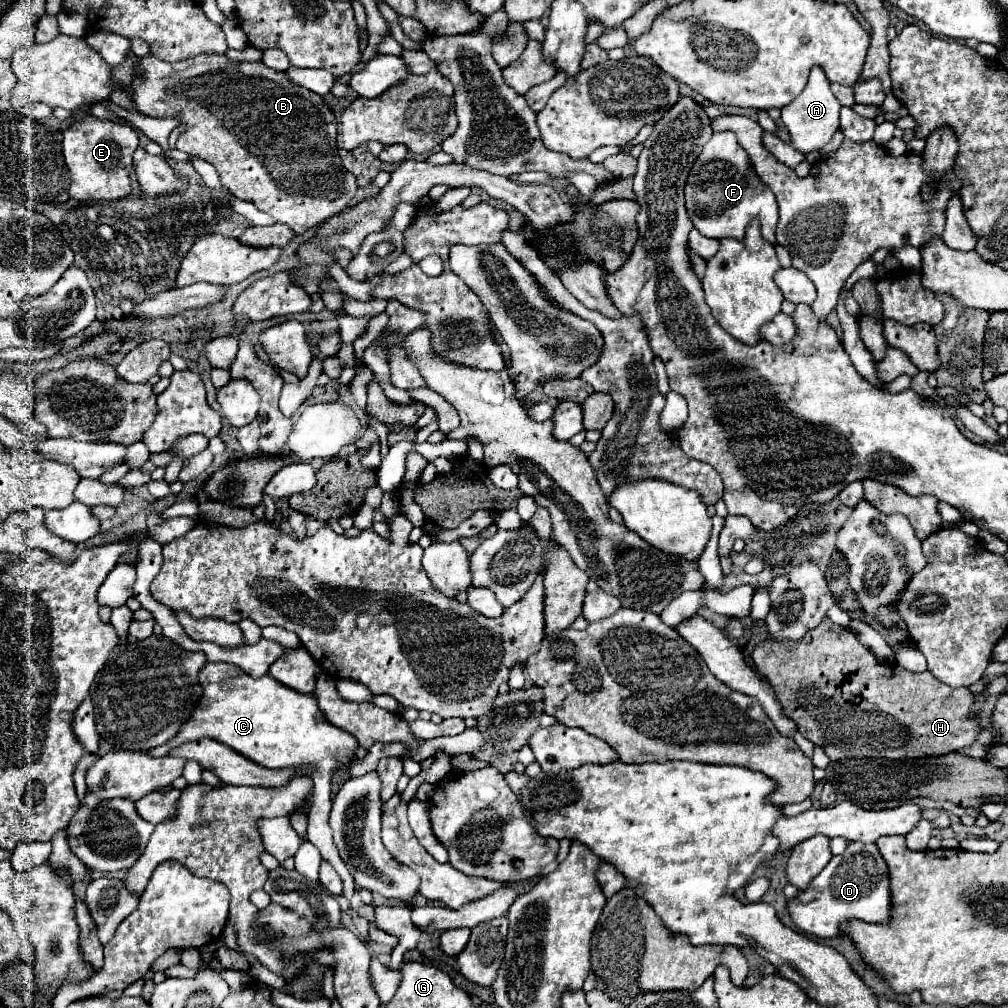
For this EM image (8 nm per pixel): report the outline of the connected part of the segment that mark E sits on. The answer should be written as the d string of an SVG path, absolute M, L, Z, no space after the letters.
M87 116L63 132L63 156L71 170L71 198L87 200L119 200L131 194L133 152L139 146L139 134L133 126L119 120L99 120Z

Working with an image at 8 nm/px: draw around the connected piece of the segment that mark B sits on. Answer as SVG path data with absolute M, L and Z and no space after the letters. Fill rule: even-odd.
M147 54L145 58L139 58L139 74L133 78L133 82L129 84L131 88L131 100L135 104L135 108L141 114L147 116L179 116L181 124L185 126L185 132L179 134L177 138L177 148L183 152L189 152L191 156L197 156L209 164L213 164L221 176L223 186L237 198L253 202L257 210L271 214L277 222L287 224L295 234L305 234L309 228L313 228L317 222L331 218L341 206L349 204L357 192L357 184L355 184L355 176L343 168L339 152L337 152L337 120L335 114L329 110L329 106L323 102L323 98L311 90L305 90L301 86L297 86L295 82L289 82L289 78L285 78L285 72L267 68L263 62L233 62L229 60L225 54L199 54L199 58L185 58L181 62L165 62L153 54Z

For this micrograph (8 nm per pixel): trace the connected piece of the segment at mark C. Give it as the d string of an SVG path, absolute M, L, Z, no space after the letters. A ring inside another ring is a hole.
M207 662L201 668L199 682L203 688L203 698L197 704L197 710L193 710L193 718L189 718L189 722L181 726L181 734L175 734L163 746L147 750L147 754L165 756L175 746L187 740L213 738L233 748L241 756L257 762L263 768L281 770L281 768L315 766L311 776L317 784L317 792L313 796L313 808L307 814L309 816L307 838L319 848L323 860L327 860L339 872L345 884L343 896L351 900L355 892L355 882L349 870L345 868L345 862L341 862L341 856L333 844L333 834L327 820L331 812L331 776L339 766L353 760L357 750L357 740L349 732L341 732L339 728L331 726L323 718L321 710L317 708L315 696L301 694L293 688L287 688L267 674L259 680L253 680L249 678L249 674L245 674L241 668L233 664Z

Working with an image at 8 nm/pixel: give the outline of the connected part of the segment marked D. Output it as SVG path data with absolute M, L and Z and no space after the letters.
M849 842L847 850L839 856L833 856L831 862L821 870L817 878L813 878L813 882L809 882L805 890L801 890L793 900L787 900L787 910L791 920L805 934L815 934L819 938L841 936L839 926L853 918L887 924L891 914L889 876L877 844Z

